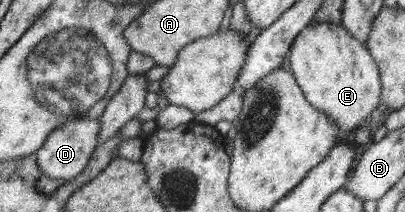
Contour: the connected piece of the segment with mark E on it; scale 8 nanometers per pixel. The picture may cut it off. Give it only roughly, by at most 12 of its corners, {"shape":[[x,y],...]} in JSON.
{"shape":[[315,22],[286,67],[345,135],[382,103],[367,46]]}

